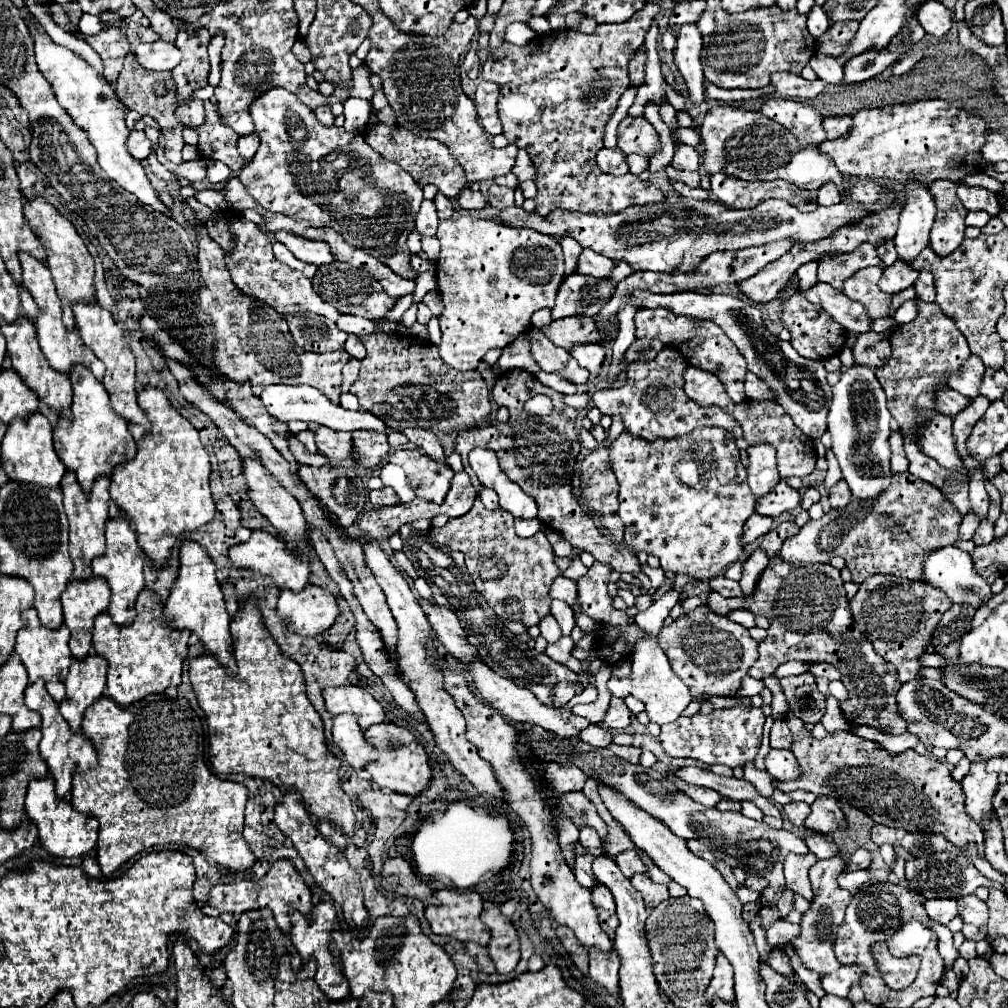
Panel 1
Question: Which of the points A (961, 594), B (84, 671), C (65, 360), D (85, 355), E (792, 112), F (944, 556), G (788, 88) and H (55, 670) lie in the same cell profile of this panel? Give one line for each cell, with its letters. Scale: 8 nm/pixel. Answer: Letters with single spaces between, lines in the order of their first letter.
A F
B
C D
E
G
H

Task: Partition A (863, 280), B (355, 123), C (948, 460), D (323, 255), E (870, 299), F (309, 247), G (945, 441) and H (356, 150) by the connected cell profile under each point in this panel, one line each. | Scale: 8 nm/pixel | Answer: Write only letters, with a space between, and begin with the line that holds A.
A E
B
C G
D F
H

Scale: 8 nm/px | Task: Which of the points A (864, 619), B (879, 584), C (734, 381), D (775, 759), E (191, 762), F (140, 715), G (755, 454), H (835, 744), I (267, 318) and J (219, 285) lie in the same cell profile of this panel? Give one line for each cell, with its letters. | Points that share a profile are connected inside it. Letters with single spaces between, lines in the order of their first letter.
A B
C
D
E F
G
H
I J

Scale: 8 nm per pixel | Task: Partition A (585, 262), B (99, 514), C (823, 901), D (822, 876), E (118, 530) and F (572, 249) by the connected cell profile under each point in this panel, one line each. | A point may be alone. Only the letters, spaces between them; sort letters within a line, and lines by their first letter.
A
B
C D
E
F

